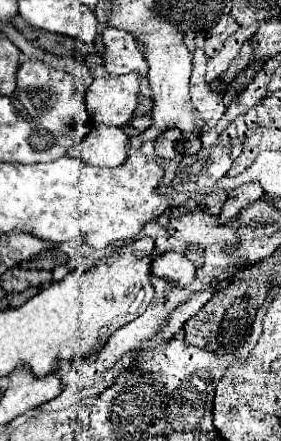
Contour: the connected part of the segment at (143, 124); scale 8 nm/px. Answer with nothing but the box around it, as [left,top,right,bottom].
[123,97,153,137]

